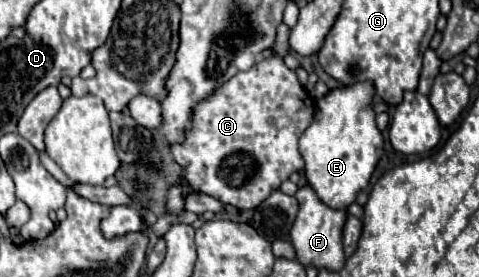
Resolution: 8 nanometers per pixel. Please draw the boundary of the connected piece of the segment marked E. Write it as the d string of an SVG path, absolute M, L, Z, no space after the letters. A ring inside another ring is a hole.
M355 83L329 91L317 101L315 121L299 139L307 185L331 209L347 209L355 203L357 193L369 185L371 173L381 159L383 137L375 125L375 113L371 109L373 93L371 83Z

